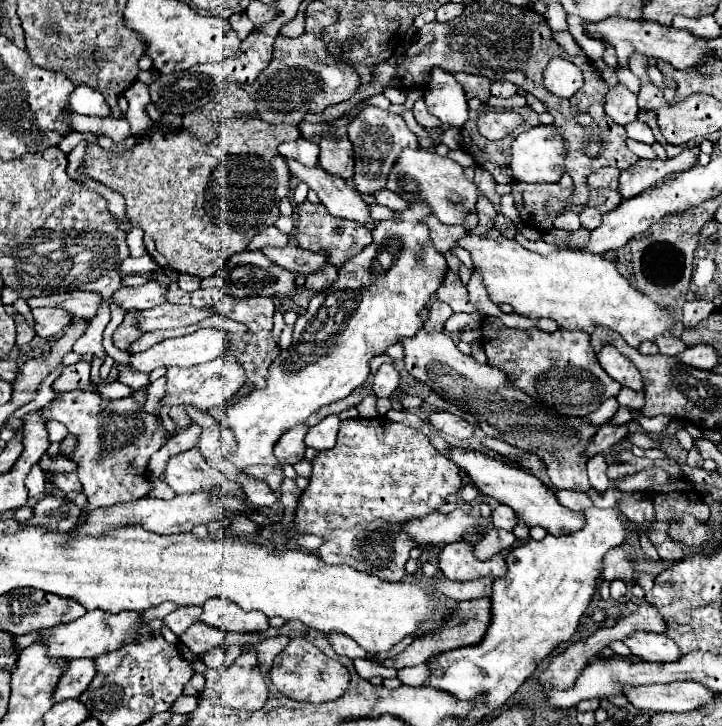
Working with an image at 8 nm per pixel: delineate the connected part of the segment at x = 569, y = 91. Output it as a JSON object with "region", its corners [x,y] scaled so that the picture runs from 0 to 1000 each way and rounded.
{"region":[[[767,79],[756,92],[753,117],[773,134],[792,134],[806,120],[806,112],[806,98],[776,79]]]}

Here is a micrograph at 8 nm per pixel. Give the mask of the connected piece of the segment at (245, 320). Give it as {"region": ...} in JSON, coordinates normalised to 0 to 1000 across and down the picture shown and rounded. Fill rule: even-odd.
{"region":[[[235,390],[230,404],[233,417],[260,417],[274,426],[291,423],[302,434],[335,445],[352,461],[368,461],[377,456],[380,417],[371,409],[341,409],[324,412],[310,398],[271,398],[266,404],[252,401],[244,390]]]}

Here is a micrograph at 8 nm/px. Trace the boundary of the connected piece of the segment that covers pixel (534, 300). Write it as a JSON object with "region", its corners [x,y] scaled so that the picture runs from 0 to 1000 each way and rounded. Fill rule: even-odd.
{"region":[[[643,324],[632,332],[632,340],[640,340],[654,354],[654,371],[668,376],[668,390],[676,401],[676,409],[687,420],[706,420],[712,431],[734,437],[734,439],[767,439],[778,453],[803,453],[809,459],[820,459],[825,448],[845,450],[848,456],[859,459],[861,467],[873,478],[884,478],[889,470],[906,470],[911,461],[928,461],[928,453],[934,448],[931,428],[920,428],[911,420],[903,420],[898,409],[892,409],[886,401],[881,401],[856,373],[853,365],[845,360],[837,360],[831,351],[820,351],[814,346],[789,346],[776,343],[765,346],[762,351],[748,351],[726,343],[712,329],[690,326],[679,329],[670,324]]]}

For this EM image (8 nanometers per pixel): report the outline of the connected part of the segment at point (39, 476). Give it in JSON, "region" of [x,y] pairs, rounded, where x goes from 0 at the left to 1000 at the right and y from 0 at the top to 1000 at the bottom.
{"region":[[[53,638],[36,654],[36,665],[42,665],[42,685],[55,685],[61,679],[61,654],[64,652]]]}

